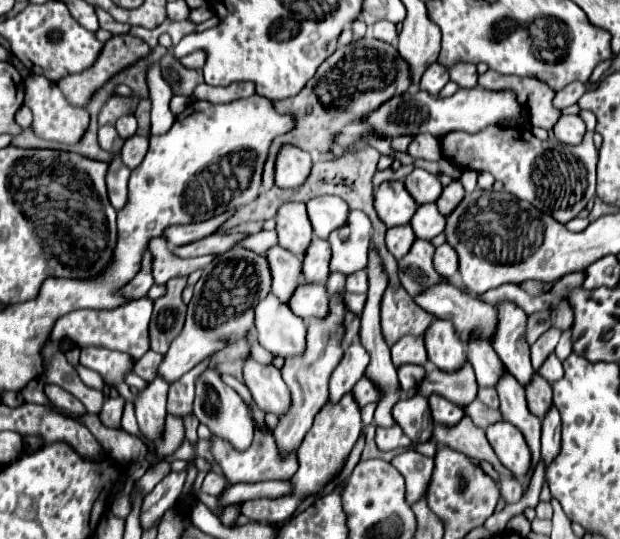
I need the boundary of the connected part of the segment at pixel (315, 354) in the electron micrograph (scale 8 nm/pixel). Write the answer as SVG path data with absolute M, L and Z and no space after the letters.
M340 293L330 295L330 313L322 319L314 319L314 317L308 319L304 353L284 359L284 365L282 365L280 373L282 373L284 383L290 389L290 409L284 415L280 415L278 425L274 429L276 443L284 453L292 451L292 449L298 449L304 435L312 427L312 419L316 417L320 407L328 401L328 381L330 381L332 371L336 369L336 365L340 363L342 353L344 353L344 349L342 349L344 313L346 313L344 297Z

